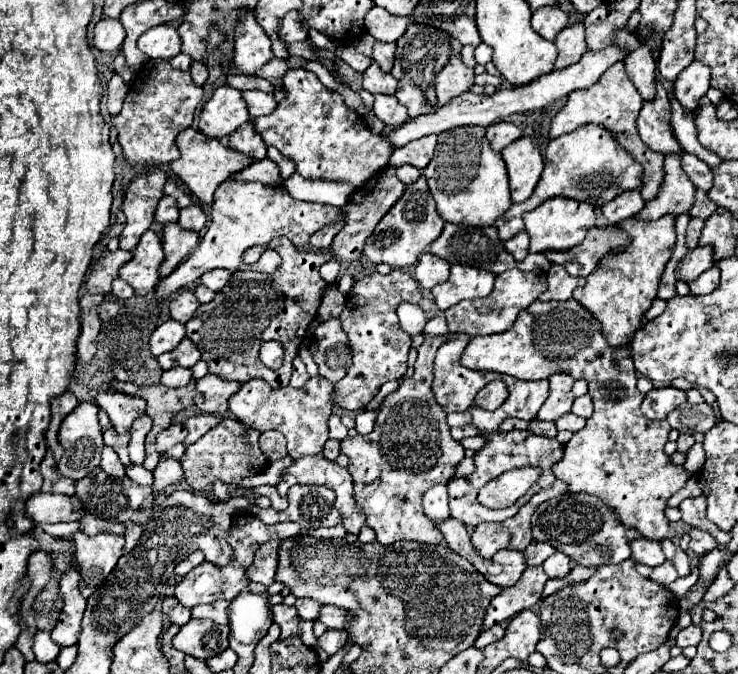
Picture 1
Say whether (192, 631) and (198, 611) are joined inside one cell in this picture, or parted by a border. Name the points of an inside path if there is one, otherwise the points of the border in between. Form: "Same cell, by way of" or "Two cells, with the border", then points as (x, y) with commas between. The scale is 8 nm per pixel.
Two cells, with the border (192, 619), (209, 619), (218, 625), (228, 625)

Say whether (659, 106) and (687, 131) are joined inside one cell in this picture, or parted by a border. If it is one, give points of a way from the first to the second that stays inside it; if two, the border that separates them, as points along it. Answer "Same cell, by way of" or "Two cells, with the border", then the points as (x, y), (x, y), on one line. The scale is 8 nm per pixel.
Two cells, with the border (670, 99), (670, 103), (672, 106), (670, 125), (675, 140), (677, 140), (677, 142), (681, 145), (682, 151)

